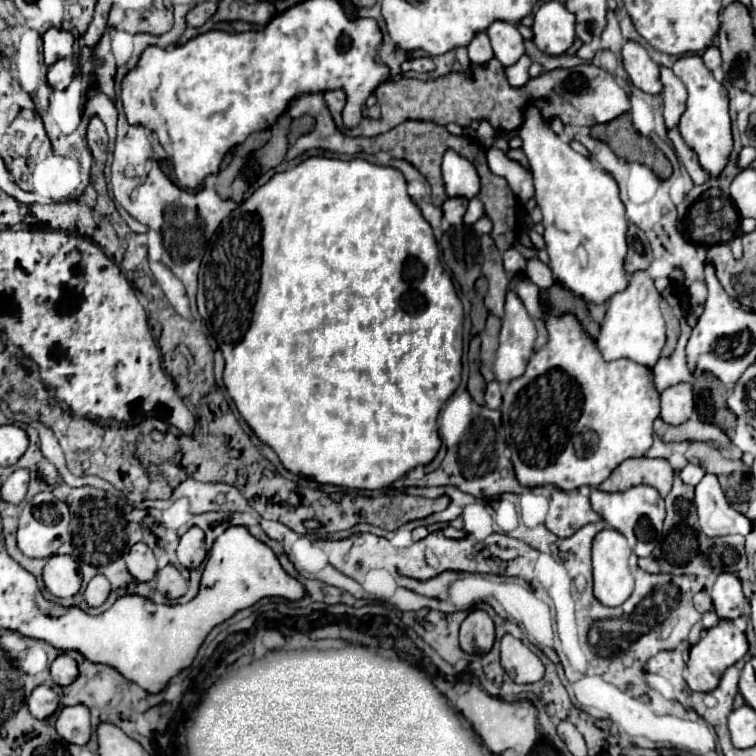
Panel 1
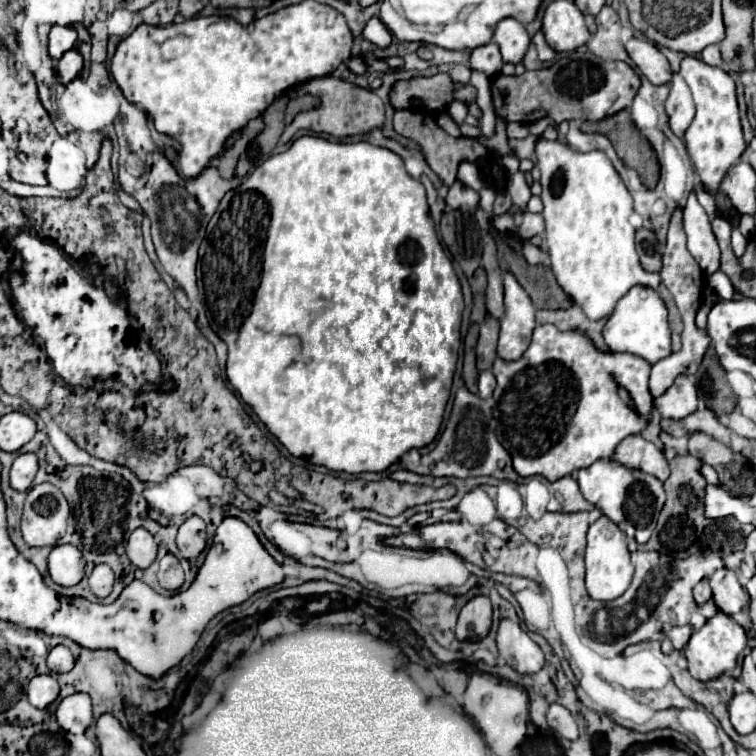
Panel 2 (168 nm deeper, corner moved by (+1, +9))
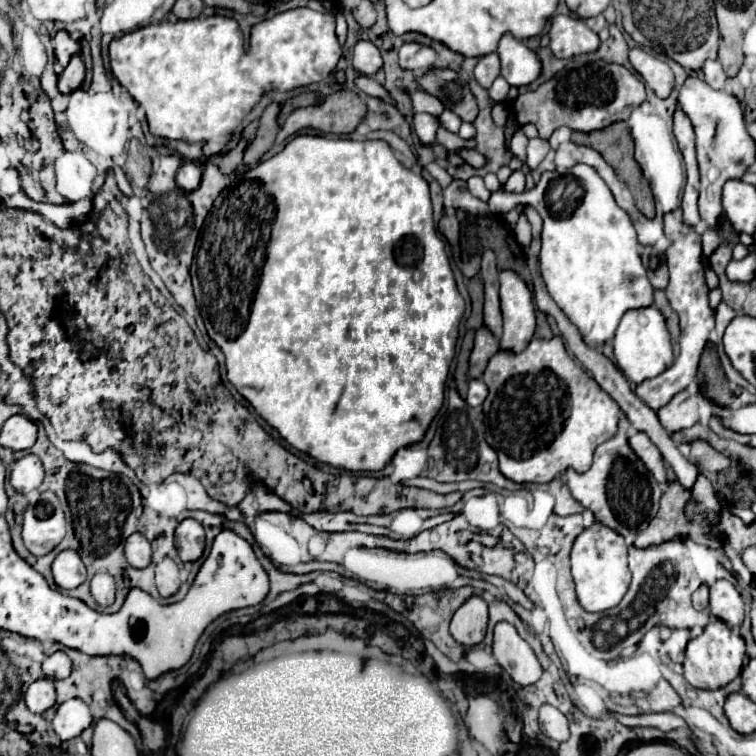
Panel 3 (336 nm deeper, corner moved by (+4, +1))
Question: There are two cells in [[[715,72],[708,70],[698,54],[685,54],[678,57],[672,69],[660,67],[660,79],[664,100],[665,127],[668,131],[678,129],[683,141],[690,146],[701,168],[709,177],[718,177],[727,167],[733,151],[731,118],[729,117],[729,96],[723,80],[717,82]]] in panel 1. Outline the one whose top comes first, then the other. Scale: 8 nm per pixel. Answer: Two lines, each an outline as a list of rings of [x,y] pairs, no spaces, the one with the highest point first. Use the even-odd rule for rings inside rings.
[[[689,53],[678,57],[672,69],[675,77],[683,81],[688,92],[686,110],[680,118],[678,131],[681,132],[681,137],[687,146],[695,152],[701,168],[709,174],[709,177],[718,177],[727,167],[734,147],[729,117],[729,96],[724,87],[725,82],[723,80],[717,82],[713,78],[715,72],[706,68],[702,56],[698,54]]]
[[[660,67],[660,79],[663,83],[663,91],[660,95],[664,100],[665,127],[671,131],[678,129],[680,118],[686,110],[688,92],[683,81],[680,81],[679,77],[675,77],[673,69]]]

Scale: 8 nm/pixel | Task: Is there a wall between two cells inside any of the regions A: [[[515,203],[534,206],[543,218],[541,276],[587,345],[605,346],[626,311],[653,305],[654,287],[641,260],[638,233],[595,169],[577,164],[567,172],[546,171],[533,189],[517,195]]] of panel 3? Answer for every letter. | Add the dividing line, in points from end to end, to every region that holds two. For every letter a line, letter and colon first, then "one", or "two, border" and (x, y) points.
A: one

